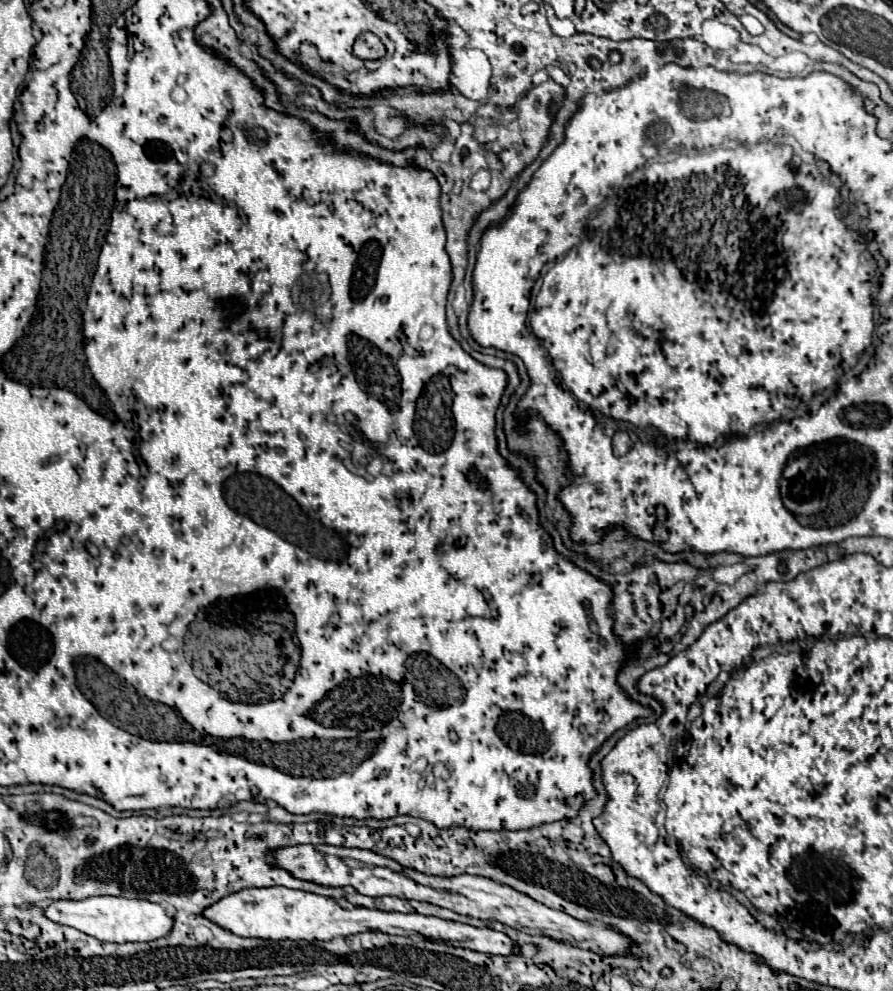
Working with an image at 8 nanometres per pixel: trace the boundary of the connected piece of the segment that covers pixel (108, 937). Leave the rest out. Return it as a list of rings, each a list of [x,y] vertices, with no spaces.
[[[97,896],[87,900],[55,900],[45,908],[47,918],[57,924],[73,926],[97,940],[105,942],[151,942],[167,936],[173,930],[173,916],[157,902],[141,898],[121,898],[121,896]]]

